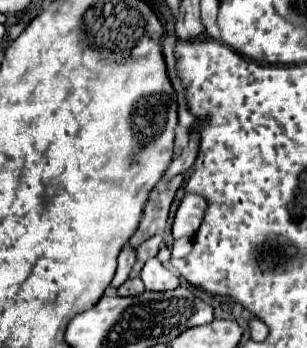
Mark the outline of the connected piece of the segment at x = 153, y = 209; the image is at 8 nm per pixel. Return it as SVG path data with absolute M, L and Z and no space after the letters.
M183 174L171 178L167 182L167 190L161 190L155 200L149 200L147 202L145 212L143 212L143 218L141 218L141 224L139 224L137 232L131 236L131 240L129 240L131 248L137 248L141 242L145 242L147 238L159 234L165 228L171 202L173 202L175 192L181 186L181 182L183 182Z

